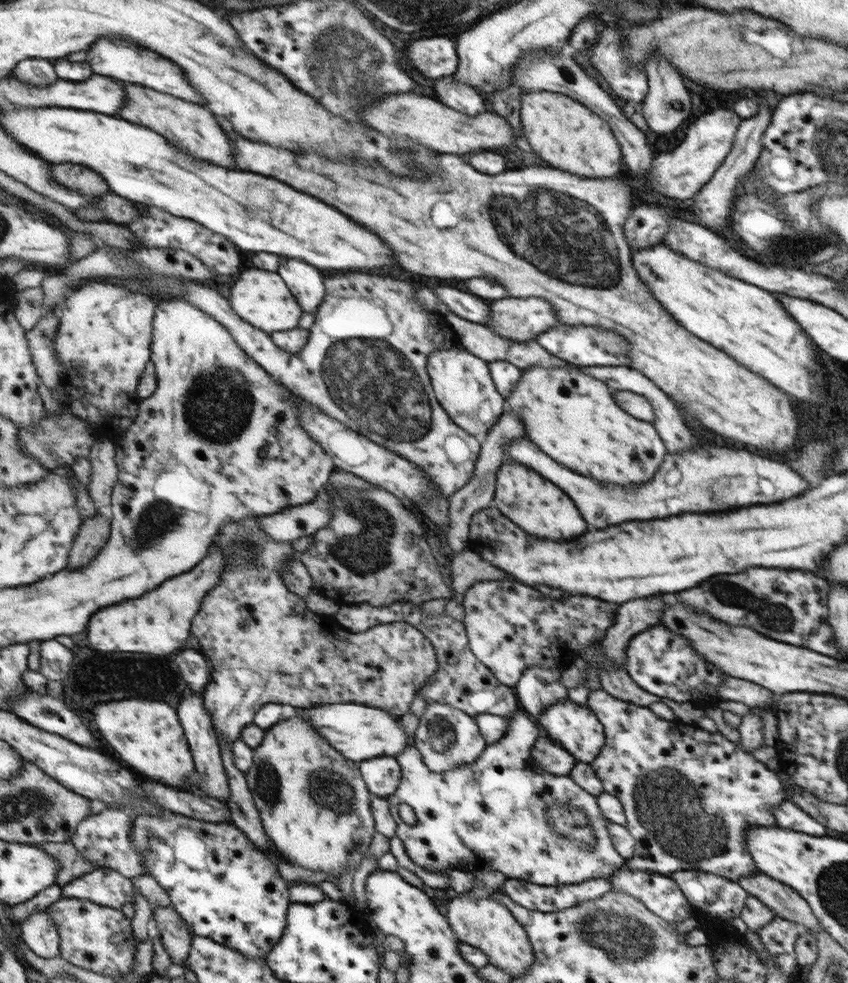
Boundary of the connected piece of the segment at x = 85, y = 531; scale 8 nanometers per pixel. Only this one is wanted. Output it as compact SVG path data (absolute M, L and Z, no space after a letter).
M97 514L82 521L79 534L73 540L67 570L81 570L102 552L112 533L111 518Z

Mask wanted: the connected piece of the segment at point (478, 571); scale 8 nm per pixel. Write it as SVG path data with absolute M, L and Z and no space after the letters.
M465 548L453 555L450 568L453 594L458 600L463 593L477 581L514 580L505 571L488 564L481 556Z

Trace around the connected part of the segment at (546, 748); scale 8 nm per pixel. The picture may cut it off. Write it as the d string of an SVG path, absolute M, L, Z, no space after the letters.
M546 736L537 737L533 742L531 760L537 769L553 776L568 775L575 762L564 748L555 746Z

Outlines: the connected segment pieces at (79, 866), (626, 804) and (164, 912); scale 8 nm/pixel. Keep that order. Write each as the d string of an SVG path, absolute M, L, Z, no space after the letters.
M72 840L66 843L41 842L33 845L45 849L61 863L61 870L57 876L57 885L60 887L73 882L83 874L99 870L101 867L97 863L89 861L87 857L83 857Z
M601 688L589 691L586 707L593 711L597 718L600 719L600 723L603 725L603 735L605 736L605 742L603 742L600 754L597 754L597 758L593 759L588 766L595 776L601 780L603 791L612 794L621 803L626 818L624 827L633 837L633 840L635 840L633 855L631 855L629 859L624 859L625 868L629 868L631 872L633 872L633 870L651 871L667 876L672 872L680 870L701 870L717 873L717 875L727 877L727 879L735 882L737 882L737 879L741 878L741 876L759 872L756 865L753 864L753 858L749 856L749 852L745 850L743 835L745 835L745 831L747 831L749 827L761 825L765 825L765 827L777 826L777 820L773 818L773 809L775 809L781 801L785 800L783 798L784 789L779 782L777 774L771 772L771 770L767 770L761 762L751 756L751 753L746 753L739 744L735 745L731 743L720 735L719 732L709 734L709 740L707 740L707 742L701 742L701 740L697 742L697 740L685 736L685 734L681 732L681 726L679 726L679 724L661 720L661 718L657 718L648 707L642 705L635 706L635 704L631 704L628 701L619 700L613 695L609 695L608 692L605 692Z
M173 906L155 908L154 911L157 928L173 964L185 964L194 940L191 926Z

